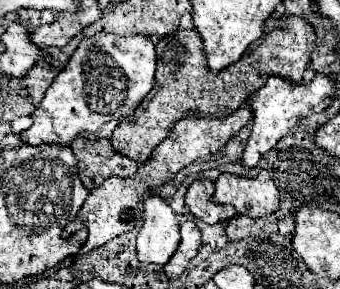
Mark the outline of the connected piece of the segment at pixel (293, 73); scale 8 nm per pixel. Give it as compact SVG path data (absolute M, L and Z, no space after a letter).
M282 17L266 19L264 35L254 41L240 61L232 63L218 75L212 75L206 57L202 53L200 35L194 29L174 33L160 43L156 43L158 65L154 89L144 97L140 107L114 129L110 141L116 153L126 155L138 163L146 161L158 143L162 143L172 131L174 123L182 117L226 117L234 113L246 99L264 85L272 75L280 75L286 81L298 85L302 81L304 69L310 63L310 53L314 51L314 29L302 17Z

